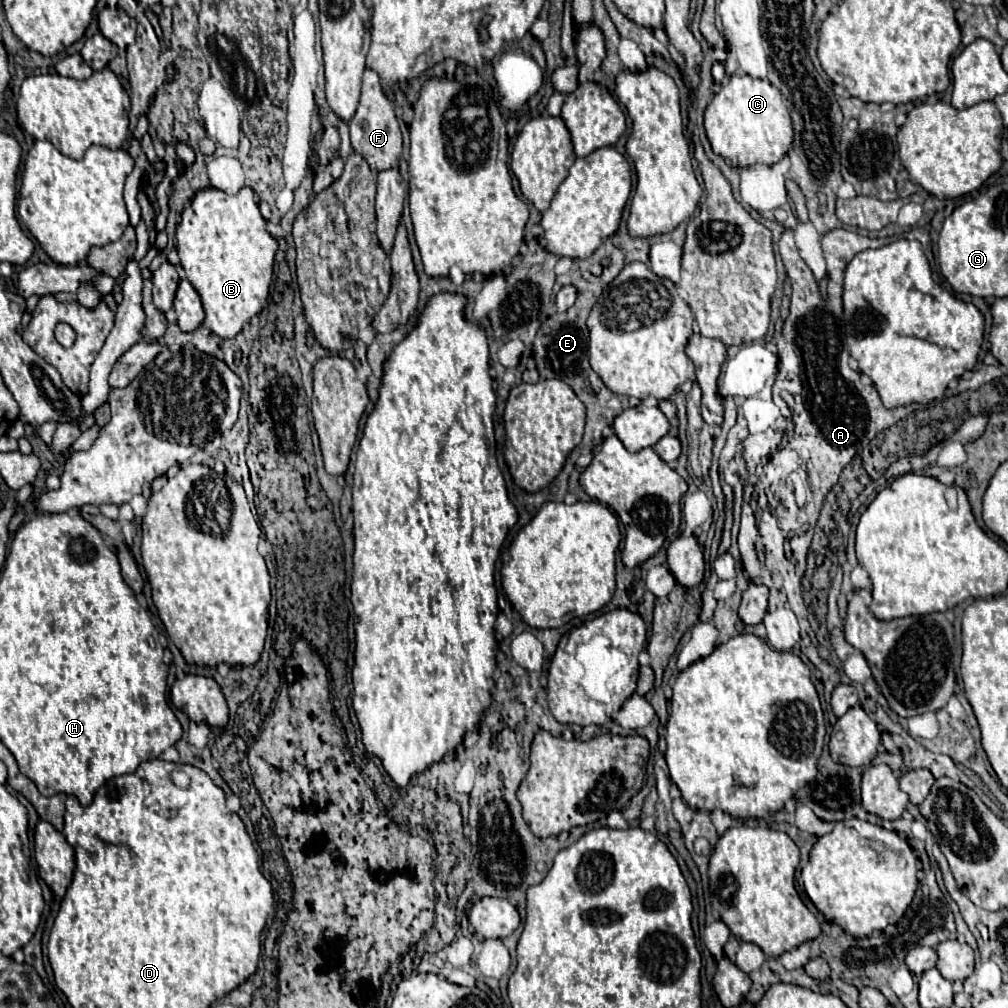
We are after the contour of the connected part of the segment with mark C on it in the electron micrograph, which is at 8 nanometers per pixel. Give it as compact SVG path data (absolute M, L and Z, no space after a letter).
M749 75L729 77L727 85L721 87L707 105L703 123L713 151L739 167L753 163L773 165L789 151L793 141L791 117L781 93L767 79L755 79Z

